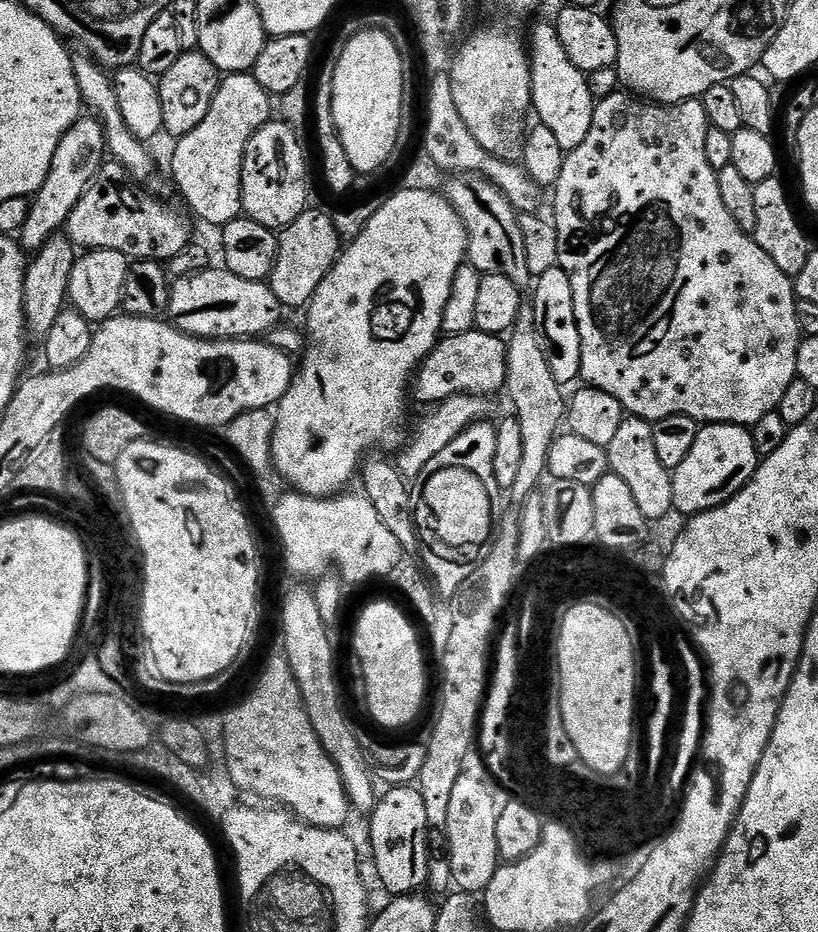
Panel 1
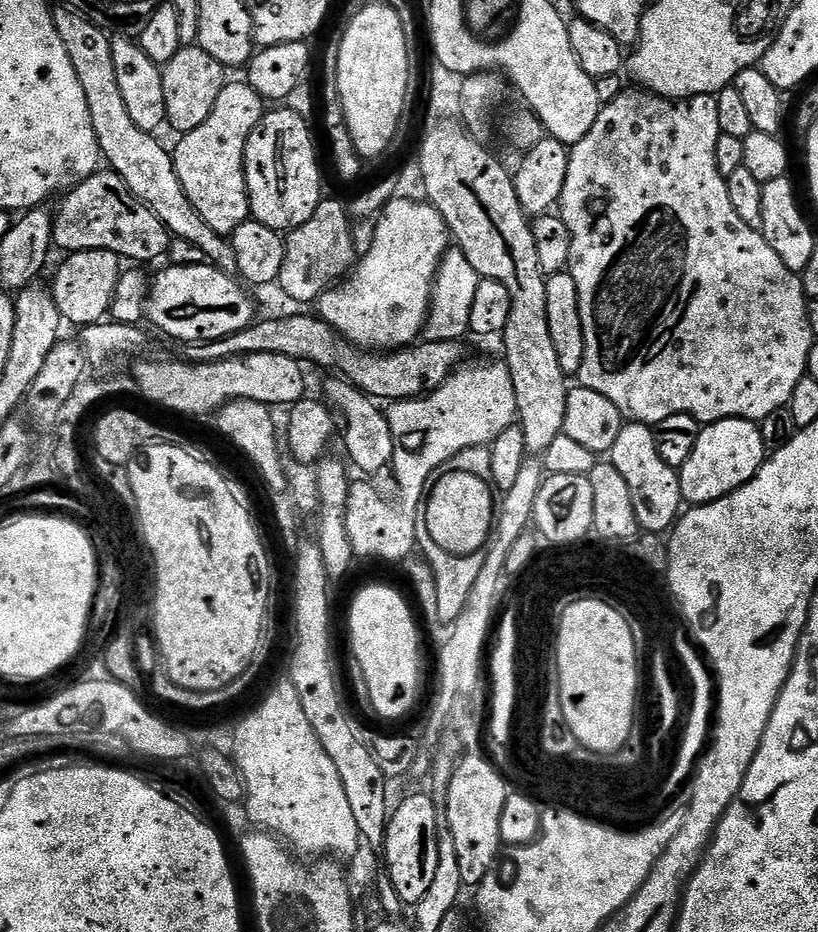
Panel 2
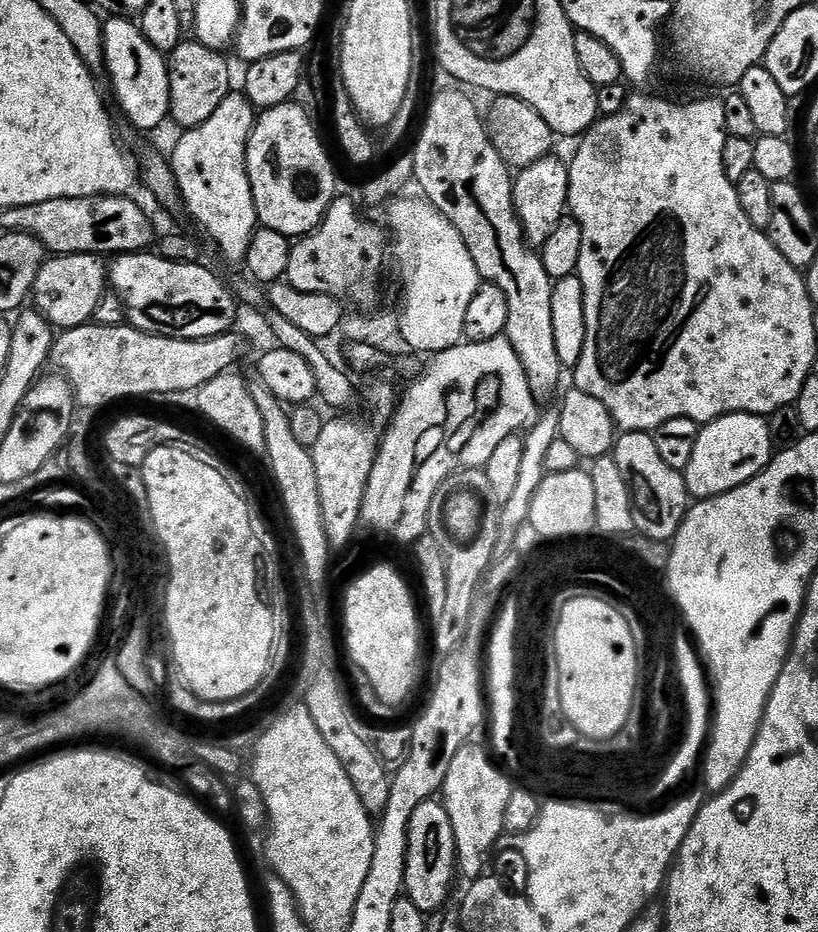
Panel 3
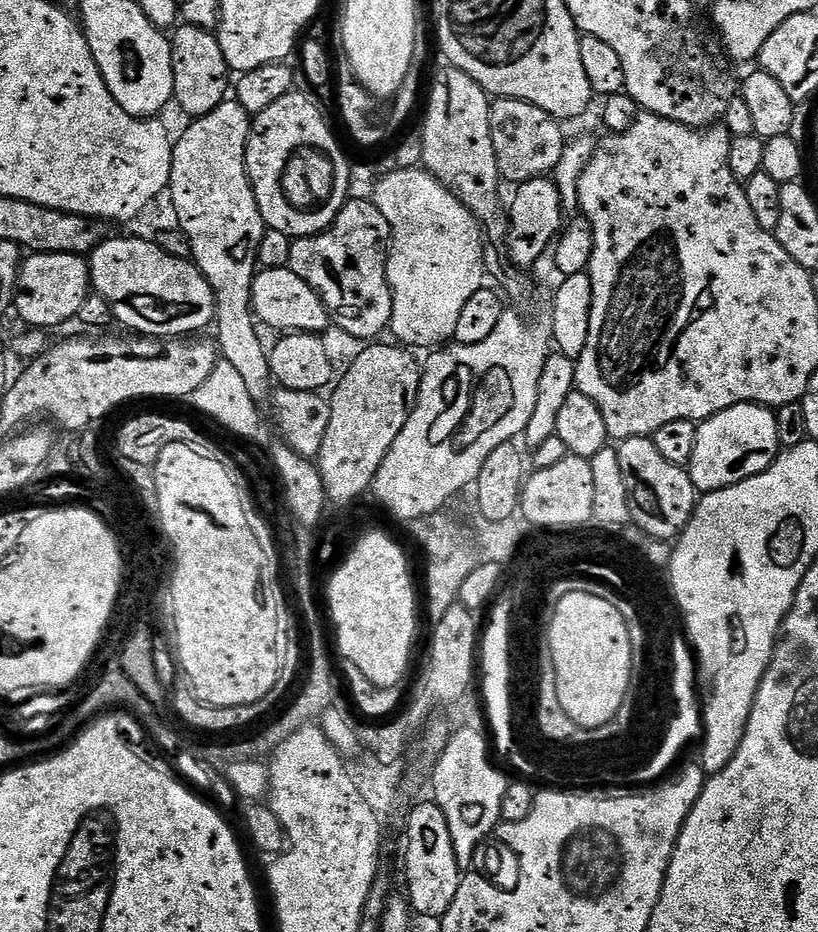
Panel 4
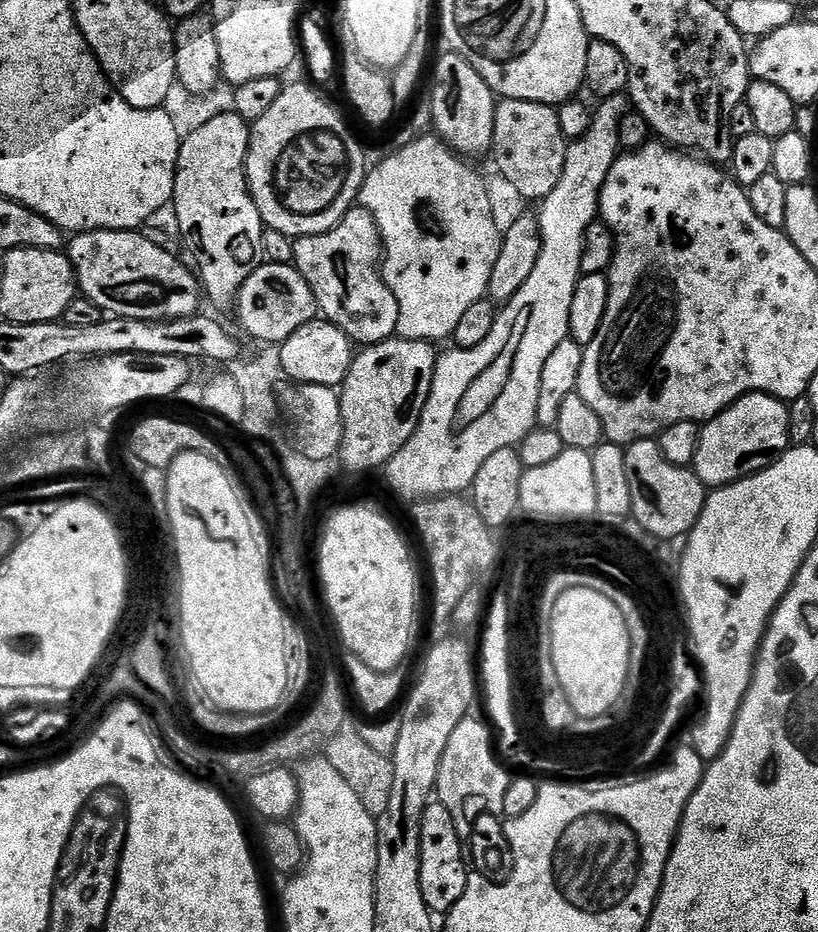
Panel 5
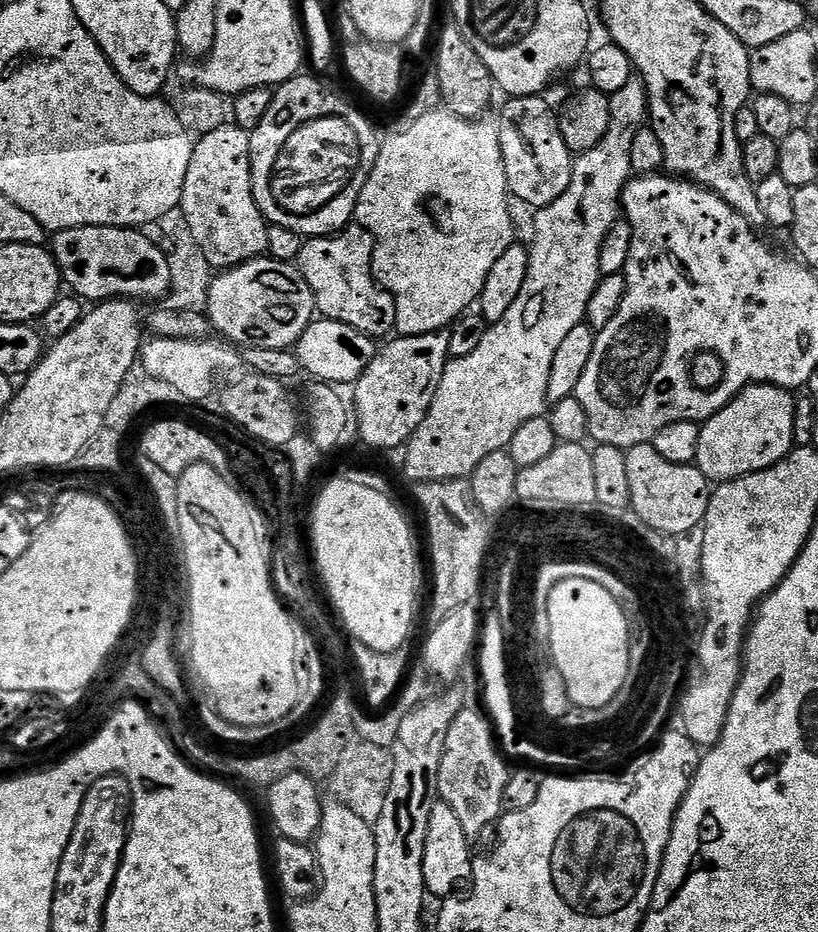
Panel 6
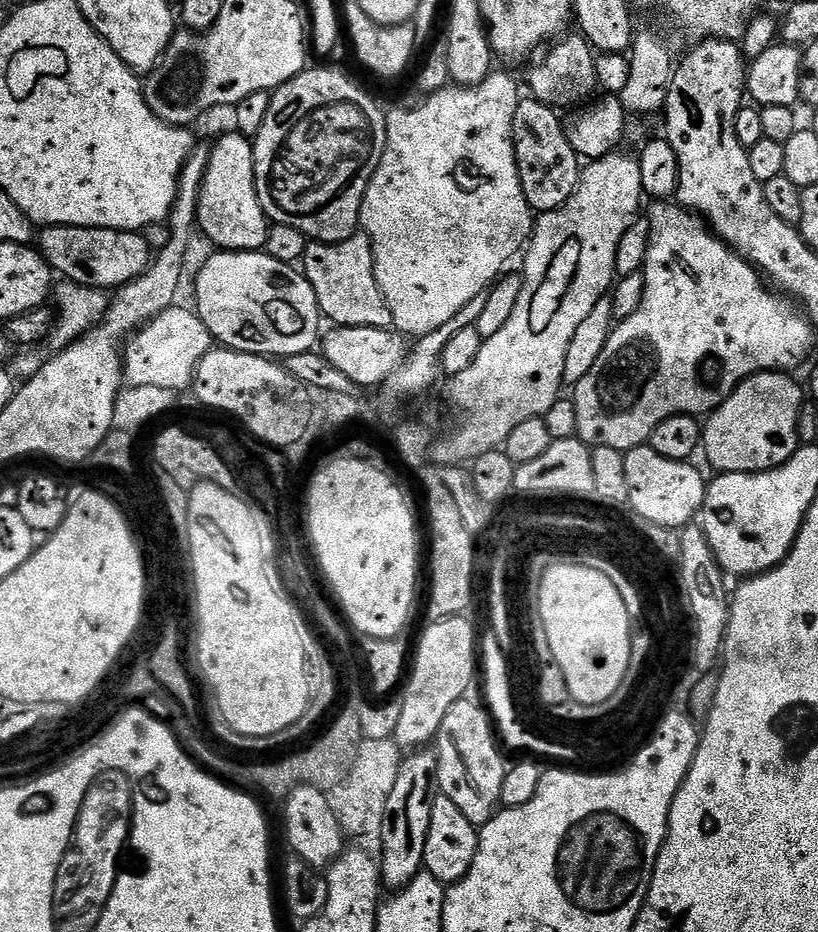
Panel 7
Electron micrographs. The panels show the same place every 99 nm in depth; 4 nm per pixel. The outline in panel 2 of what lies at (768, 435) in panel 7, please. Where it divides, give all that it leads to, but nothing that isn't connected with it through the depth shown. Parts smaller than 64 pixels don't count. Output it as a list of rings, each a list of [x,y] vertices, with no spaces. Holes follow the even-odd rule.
[[[720,420],[717,424],[701,427],[694,454],[690,454],[690,458],[686,458],[684,465],[678,469],[681,497],[692,506],[714,502],[753,480],[765,459],[766,449],[759,423],[750,420]]]

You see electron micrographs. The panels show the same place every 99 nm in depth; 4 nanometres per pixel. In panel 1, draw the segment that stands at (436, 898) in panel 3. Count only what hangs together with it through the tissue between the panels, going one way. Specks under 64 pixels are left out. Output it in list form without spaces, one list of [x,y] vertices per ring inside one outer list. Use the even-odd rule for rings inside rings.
[[[392,786],[388,793],[381,795],[376,802],[376,809],[370,813],[370,840],[373,842],[374,863],[378,866],[379,877],[382,878],[387,890],[394,897],[411,896],[419,893],[428,883],[428,820],[426,805],[419,787]]]

